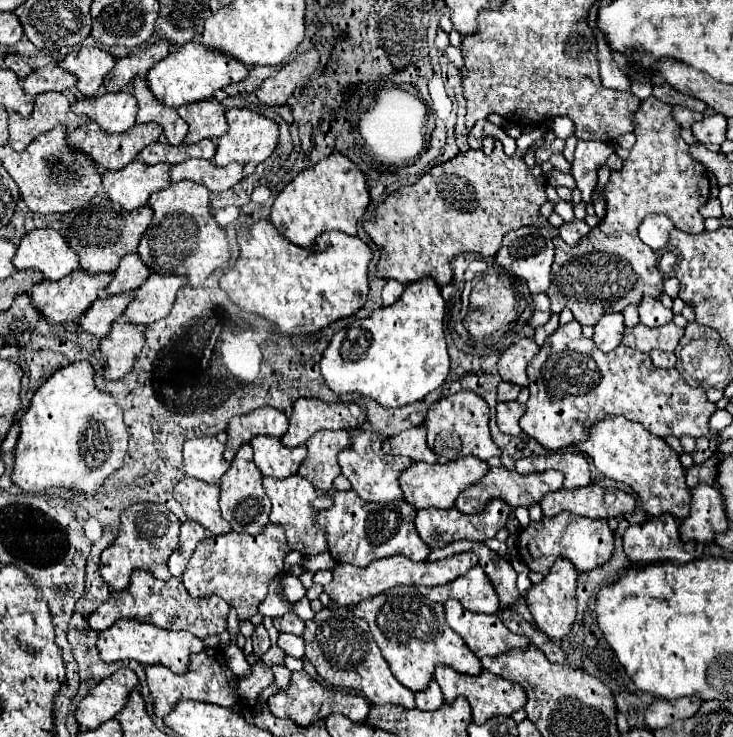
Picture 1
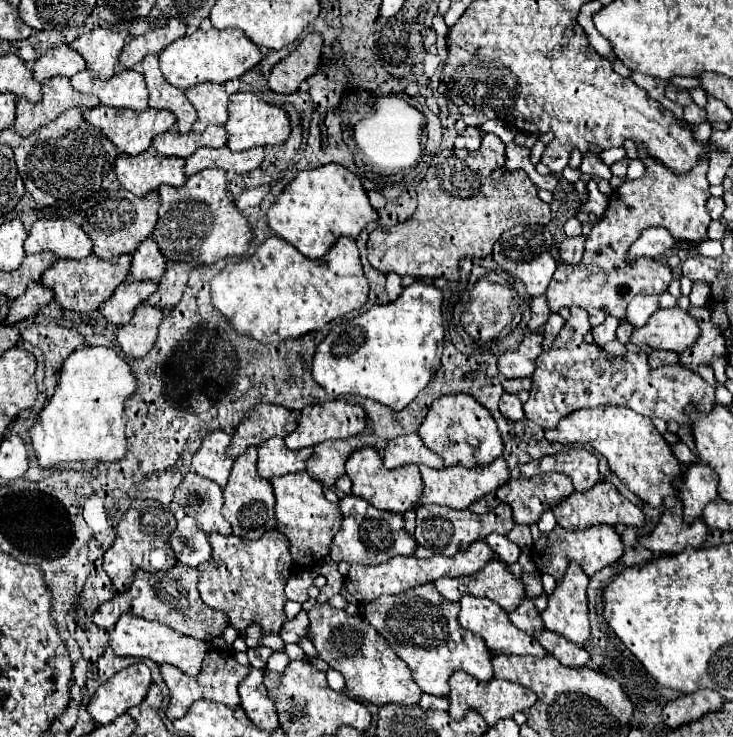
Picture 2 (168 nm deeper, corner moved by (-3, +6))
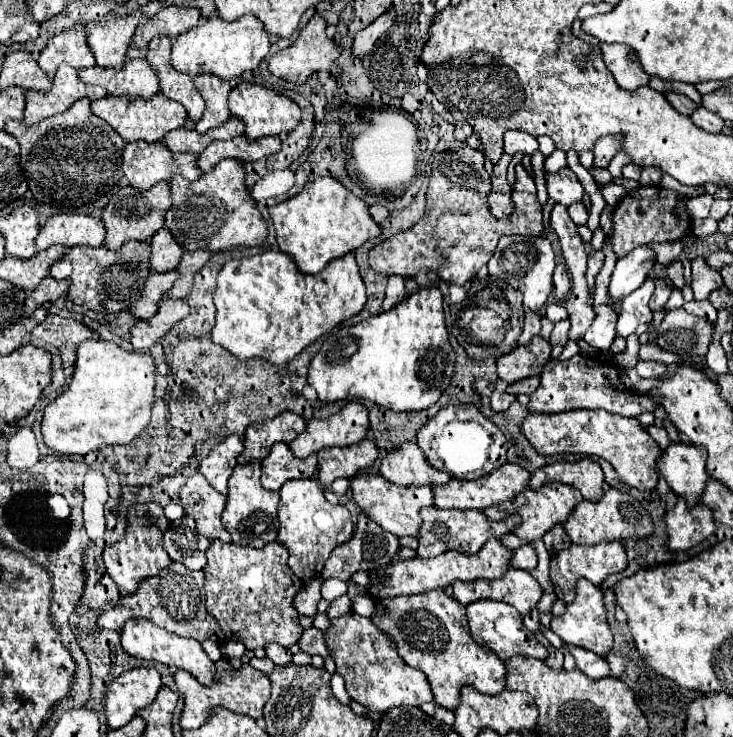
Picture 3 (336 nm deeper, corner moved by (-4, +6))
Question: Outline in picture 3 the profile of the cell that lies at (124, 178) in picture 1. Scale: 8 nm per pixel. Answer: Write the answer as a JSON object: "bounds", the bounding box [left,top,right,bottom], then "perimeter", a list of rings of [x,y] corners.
{"bounds":[122,141,202,191],"perimeter":[[[146,141],[128,143],[124,149],[122,171],[124,171],[126,179],[130,181],[130,185],[140,189],[140,191],[150,189],[158,181],[170,181],[174,175],[182,175],[190,181],[196,181],[202,175],[200,167],[198,167],[198,155],[194,155],[194,153],[172,153],[162,141],[158,141],[158,143],[146,143]]]}

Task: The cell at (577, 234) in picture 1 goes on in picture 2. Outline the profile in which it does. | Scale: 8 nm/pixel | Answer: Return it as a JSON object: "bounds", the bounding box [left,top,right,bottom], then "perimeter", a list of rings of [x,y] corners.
{"bounds":[559,235,585,263],"perimeter":[[[577,235],[577,237],[565,237],[559,245],[559,259],[565,263],[575,263],[581,261],[581,253],[583,253],[583,243],[585,237]]]}

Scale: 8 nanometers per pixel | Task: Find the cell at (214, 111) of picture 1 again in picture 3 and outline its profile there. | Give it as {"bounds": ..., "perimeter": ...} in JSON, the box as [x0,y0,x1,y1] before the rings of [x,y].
{"bounds":[194,73,232,133],"perimeter":[[[202,73],[194,77],[194,85],[198,85],[198,91],[206,99],[206,111],[202,119],[196,123],[196,131],[206,133],[212,127],[224,125],[226,119],[230,117],[228,109],[228,93],[232,89],[230,81],[222,81],[220,77],[210,73]]]}

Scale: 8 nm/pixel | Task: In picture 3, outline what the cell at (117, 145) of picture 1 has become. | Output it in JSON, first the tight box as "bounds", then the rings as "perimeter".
{"bounds":[92,93,188,143],"perimeter":[[[156,93],[150,99],[142,99],[142,97],[120,97],[120,95],[108,95],[104,99],[92,101],[92,113],[98,115],[100,119],[108,121],[118,133],[120,137],[130,143],[130,141],[148,141],[148,143],[156,143],[162,141],[162,137],[172,131],[178,129],[186,123],[188,113],[184,109],[182,103],[164,97],[162,93]]]}

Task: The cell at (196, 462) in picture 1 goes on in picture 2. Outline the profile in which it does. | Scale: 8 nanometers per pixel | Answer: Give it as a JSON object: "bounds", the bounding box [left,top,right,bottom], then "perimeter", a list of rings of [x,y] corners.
{"bounds":[193,431,233,487],"perimeter":[[[213,431],[209,433],[197,453],[193,455],[193,471],[201,477],[207,477],[221,487],[225,487],[229,471],[233,467],[233,459],[225,455],[225,449],[229,445],[231,437],[225,431]]]}

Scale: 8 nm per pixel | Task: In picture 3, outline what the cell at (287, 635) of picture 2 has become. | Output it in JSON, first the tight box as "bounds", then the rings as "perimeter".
{"bounds":[298,627,332,657],"perimeter":[[[316,627],[312,629],[306,629],[298,641],[300,649],[310,653],[310,655],[320,655],[320,657],[332,657],[330,649],[326,647],[326,641],[324,641],[324,633]]]}

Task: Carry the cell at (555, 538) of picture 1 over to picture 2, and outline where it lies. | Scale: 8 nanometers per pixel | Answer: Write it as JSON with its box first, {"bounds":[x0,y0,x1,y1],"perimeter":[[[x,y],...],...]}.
{"bounds":[533,525,623,581],"perimeter":[[[557,525],[551,533],[541,535],[541,537],[535,541],[533,549],[537,549],[537,543],[539,543],[539,541],[545,543],[545,549],[543,549],[543,551],[533,551],[535,565],[537,565],[539,573],[549,573],[549,575],[553,575],[557,581],[563,577],[563,573],[565,573],[569,561],[577,561],[577,563],[581,565],[581,569],[591,577],[595,571],[603,569],[605,565],[611,565],[611,563],[619,561],[621,555],[623,555],[623,543],[621,543],[621,537],[619,537],[617,531],[615,531],[613,527],[609,527],[609,525],[589,525],[589,527],[585,527],[585,529],[575,529],[575,531],[567,531],[567,529],[563,529],[561,525]]]}

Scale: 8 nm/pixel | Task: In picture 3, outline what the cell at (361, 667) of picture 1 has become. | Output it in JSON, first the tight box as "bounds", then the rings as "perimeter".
{"bounds":[326,613,432,713],"perimeter":[[[356,613],[334,619],[330,629],[326,631],[326,645],[332,651],[336,671],[346,681],[346,691],[356,703],[364,705],[368,711],[386,713],[392,707],[418,707],[426,701],[432,701],[432,691],[426,675],[418,669],[408,667],[396,653],[394,641],[370,619]]]}

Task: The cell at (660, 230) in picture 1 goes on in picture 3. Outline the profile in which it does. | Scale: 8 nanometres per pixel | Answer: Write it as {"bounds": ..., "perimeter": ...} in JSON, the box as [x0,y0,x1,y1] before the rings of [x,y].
{"bounds":[608,245,656,305],"perimeter":[[[642,245],[634,249],[634,253],[628,253],[626,257],[618,259],[610,285],[608,285],[608,295],[610,295],[610,305],[622,301],[626,295],[636,291],[656,265],[656,255],[648,245]]]}

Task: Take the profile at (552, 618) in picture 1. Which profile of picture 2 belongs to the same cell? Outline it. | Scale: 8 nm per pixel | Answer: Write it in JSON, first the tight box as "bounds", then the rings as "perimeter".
{"bounds":[541,563,589,645],"perimeter":[[[569,563],[561,581],[549,595],[547,609],[541,613],[547,629],[565,635],[569,641],[583,645],[589,639],[587,617],[587,583],[589,577],[577,563]]]}

